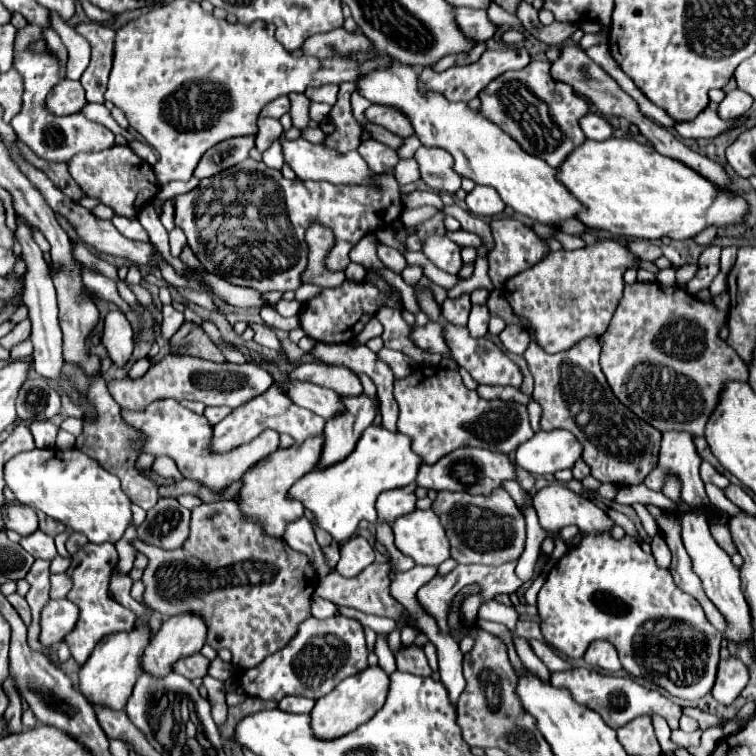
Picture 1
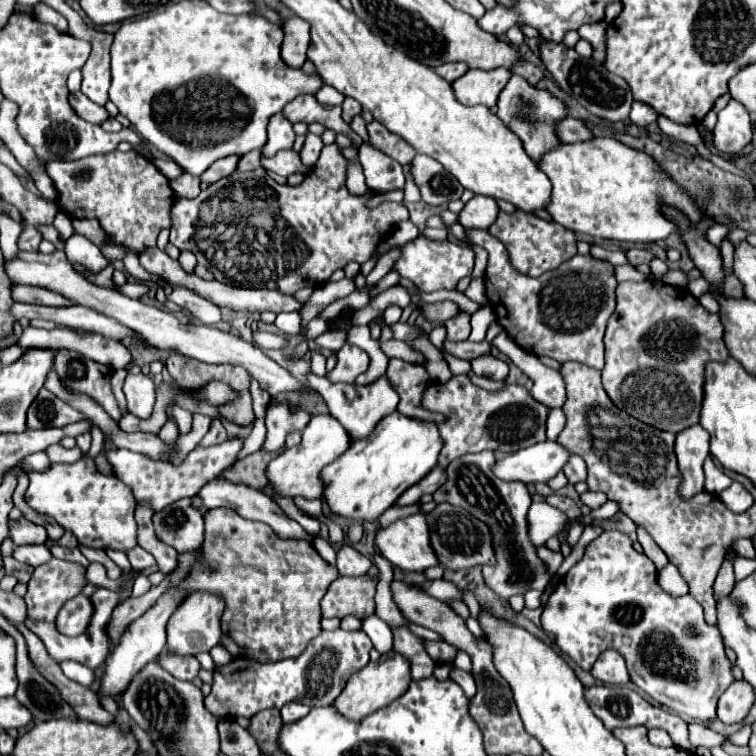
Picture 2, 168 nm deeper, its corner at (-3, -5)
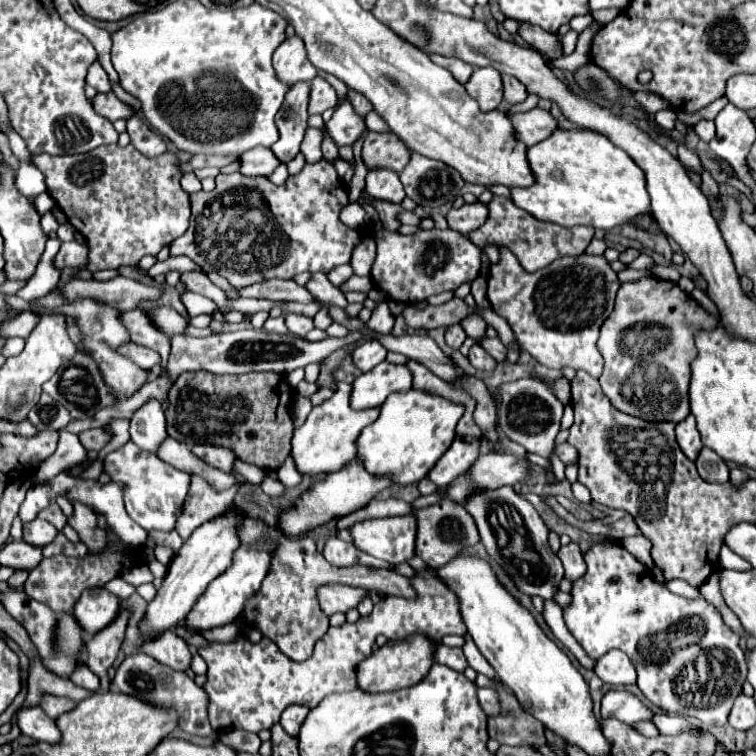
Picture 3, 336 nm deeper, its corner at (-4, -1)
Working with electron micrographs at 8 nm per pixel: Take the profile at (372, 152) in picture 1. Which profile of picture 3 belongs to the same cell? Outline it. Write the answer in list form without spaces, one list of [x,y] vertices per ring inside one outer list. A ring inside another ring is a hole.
[[[369,169],[365,191],[373,199],[385,199],[391,203],[401,203],[405,197],[399,175],[391,173],[389,169]]]

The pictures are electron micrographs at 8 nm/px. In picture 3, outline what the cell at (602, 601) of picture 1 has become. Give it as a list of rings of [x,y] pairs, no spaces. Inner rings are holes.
[[[605,537],[603,541],[593,543],[583,553],[583,559],[587,563],[587,573],[573,581],[571,603],[563,607],[563,619],[589,657],[597,661],[607,651],[621,649],[633,661],[637,685],[653,705],[665,709],[667,713],[697,717],[705,725],[725,725],[733,699],[745,683],[747,665],[745,653],[737,645],[739,637],[723,623],[721,613],[703,597],[685,599],[673,595],[665,585],[659,585],[651,571],[615,537]]]

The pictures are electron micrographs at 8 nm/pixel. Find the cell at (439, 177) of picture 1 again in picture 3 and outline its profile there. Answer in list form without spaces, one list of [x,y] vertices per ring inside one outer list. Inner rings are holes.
[[[411,153],[411,161],[399,177],[407,197],[429,209],[451,203],[465,185],[455,169],[419,153]]]

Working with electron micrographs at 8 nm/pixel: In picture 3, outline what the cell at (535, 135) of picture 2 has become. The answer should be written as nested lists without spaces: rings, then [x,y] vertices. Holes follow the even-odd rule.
[[[503,75],[503,87],[505,87],[505,101],[509,105],[517,105],[527,99],[527,89],[523,89],[519,79],[511,75]]]

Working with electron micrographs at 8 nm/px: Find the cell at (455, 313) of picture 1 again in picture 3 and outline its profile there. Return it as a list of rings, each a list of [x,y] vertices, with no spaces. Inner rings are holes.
[[[451,325],[451,327],[447,327],[445,341],[447,341],[447,345],[449,345],[451,349],[459,349],[459,347],[463,345],[465,337],[467,337],[467,335],[465,335],[465,331],[463,331],[461,325]]]

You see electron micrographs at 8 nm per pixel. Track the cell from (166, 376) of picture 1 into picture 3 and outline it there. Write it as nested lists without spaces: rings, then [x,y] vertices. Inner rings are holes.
[[[89,429],[89,431],[83,431],[79,433],[79,439],[83,443],[85,449],[93,449],[93,451],[99,451],[101,447],[105,447],[109,441],[111,441],[111,433],[105,431],[105,429]]]

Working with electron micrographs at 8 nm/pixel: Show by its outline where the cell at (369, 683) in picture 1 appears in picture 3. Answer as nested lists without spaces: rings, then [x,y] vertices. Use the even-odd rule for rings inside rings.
[[[419,635],[409,637],[407,641],[387,643],[359,665],[357,687],[369,693],[387,693],[387,691],[399,691],[411,687],[429,673],[429,667],[433,665],[433,651],[435,645],[431,645],[427,637],[419,637]]]

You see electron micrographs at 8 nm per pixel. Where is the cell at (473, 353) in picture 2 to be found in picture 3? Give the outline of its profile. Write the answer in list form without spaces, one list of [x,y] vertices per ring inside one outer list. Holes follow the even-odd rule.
[[[485,337],[485,339],[479,341],[479,345],[481,345],[495,361],[505,361],[507,349],[505,349],[505,345],[503,345],[499,339],[489,339],[489,337]]]

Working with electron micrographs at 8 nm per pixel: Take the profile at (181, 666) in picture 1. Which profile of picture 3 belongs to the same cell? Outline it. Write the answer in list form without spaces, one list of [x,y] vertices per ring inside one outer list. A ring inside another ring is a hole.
[[[175,629],[165,631],[155,641],[143,643],[143,653],[151,655],[155,661],[169,665],[175,671],[187,671],[191,667],[191,653],[187,643],[175,633]]]

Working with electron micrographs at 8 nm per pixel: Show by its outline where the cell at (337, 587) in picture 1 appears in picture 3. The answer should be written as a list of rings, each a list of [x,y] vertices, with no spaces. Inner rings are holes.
[[[323,585],[319,589],[319,605],[325,615],[333,613],[347,613],[349,609],[355,609],[363,597],[367,597],[365,589],[349,587],[349,585]]]

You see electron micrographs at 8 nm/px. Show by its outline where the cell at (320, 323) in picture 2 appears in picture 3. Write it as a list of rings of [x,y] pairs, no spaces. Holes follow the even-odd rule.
[[[285,313],[285,321],[287,321],[287,329],[299,337],[305,337],[315,327],[313,319],[305,315],[295,315],[295,313]]]

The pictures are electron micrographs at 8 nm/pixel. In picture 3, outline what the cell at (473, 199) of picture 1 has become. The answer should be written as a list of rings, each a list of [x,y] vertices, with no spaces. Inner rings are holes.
[[[481,201],[465,203],[463,207],[451,209],[447,213],[449,227],[463,235],[469,235],[473,229],[479,229],[479,225],[483,225],[485,219],[487,219],[487,205],[483,205]]]

